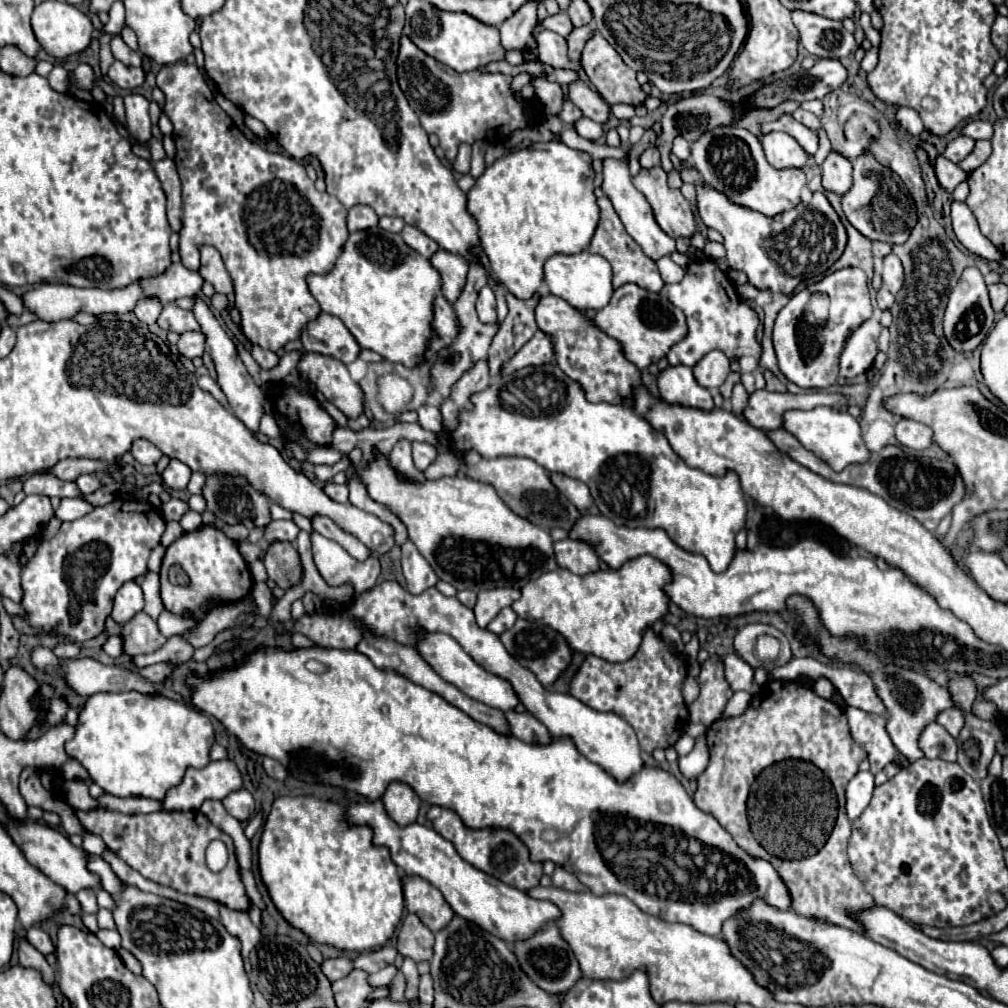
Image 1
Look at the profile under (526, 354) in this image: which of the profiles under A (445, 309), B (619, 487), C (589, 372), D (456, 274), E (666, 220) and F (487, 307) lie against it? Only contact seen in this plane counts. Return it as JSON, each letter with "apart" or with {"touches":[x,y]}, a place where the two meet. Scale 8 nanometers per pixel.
{"A":"apart","B":{"touches":[527,366]},"C":{"touches":[552,338]},"D":"apart","E":"apart","F":"apart"}

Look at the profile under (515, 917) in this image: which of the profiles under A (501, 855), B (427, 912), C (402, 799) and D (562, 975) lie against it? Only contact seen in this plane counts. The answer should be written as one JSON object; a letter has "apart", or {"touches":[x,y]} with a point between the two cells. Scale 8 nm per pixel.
{"A":{"touches":[475,866]},"B":{"touches":[435,887]},"C":{"touches":[392,819]},"D":{"touches":[535,934]}}

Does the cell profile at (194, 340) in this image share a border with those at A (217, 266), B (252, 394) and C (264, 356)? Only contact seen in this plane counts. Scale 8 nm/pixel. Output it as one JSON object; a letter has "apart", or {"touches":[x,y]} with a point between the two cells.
{"A":"apart","B":{"touches":[205,337]},"C":"apart"}

